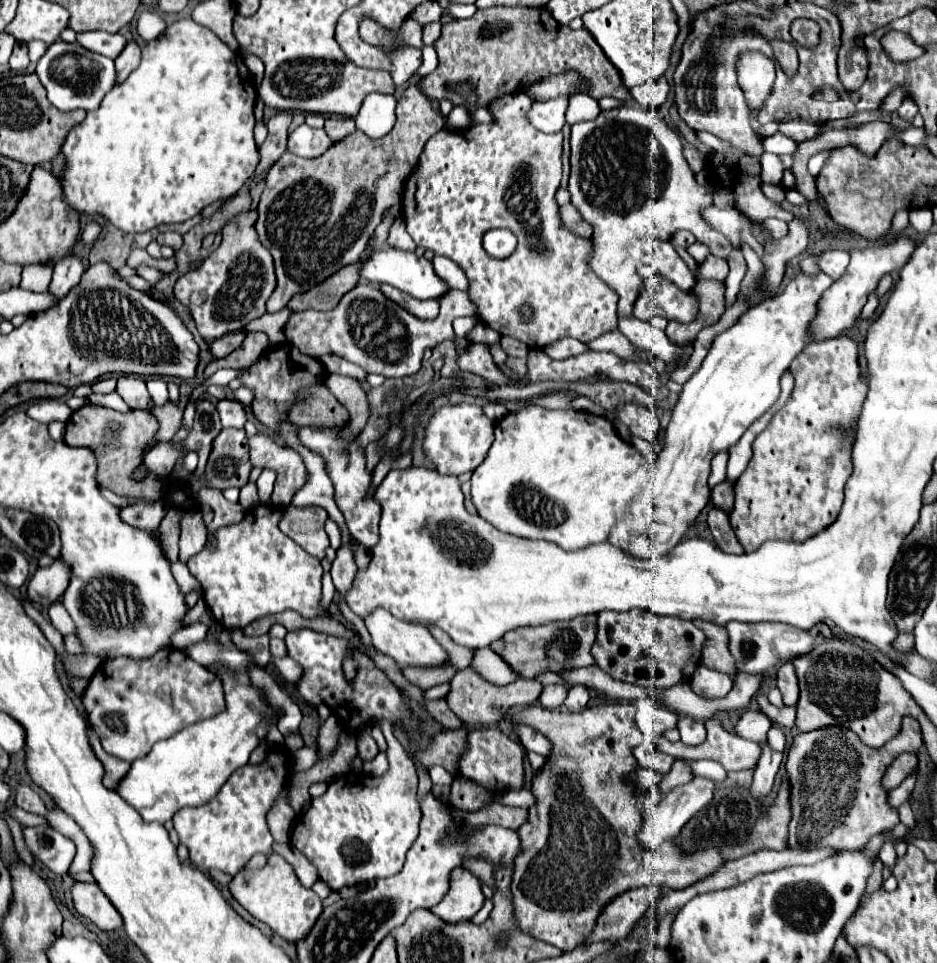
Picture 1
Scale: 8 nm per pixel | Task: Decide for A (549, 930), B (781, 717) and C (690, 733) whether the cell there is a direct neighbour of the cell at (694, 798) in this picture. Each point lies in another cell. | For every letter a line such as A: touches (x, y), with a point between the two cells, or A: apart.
A: touches (640, 844)
B: apart
C: apart

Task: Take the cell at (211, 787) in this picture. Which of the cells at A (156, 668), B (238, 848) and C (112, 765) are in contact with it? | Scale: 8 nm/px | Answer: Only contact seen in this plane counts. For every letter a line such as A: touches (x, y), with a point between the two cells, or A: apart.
A: touches (197, 720)
B: touches (213, 796)
C: touches (123, 778)

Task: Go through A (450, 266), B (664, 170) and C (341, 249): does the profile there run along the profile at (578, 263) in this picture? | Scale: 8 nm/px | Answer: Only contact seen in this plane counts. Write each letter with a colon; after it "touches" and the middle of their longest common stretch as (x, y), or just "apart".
A: touches (458, 266)
B: touches (601, 278)
C: touches (417, 162)

